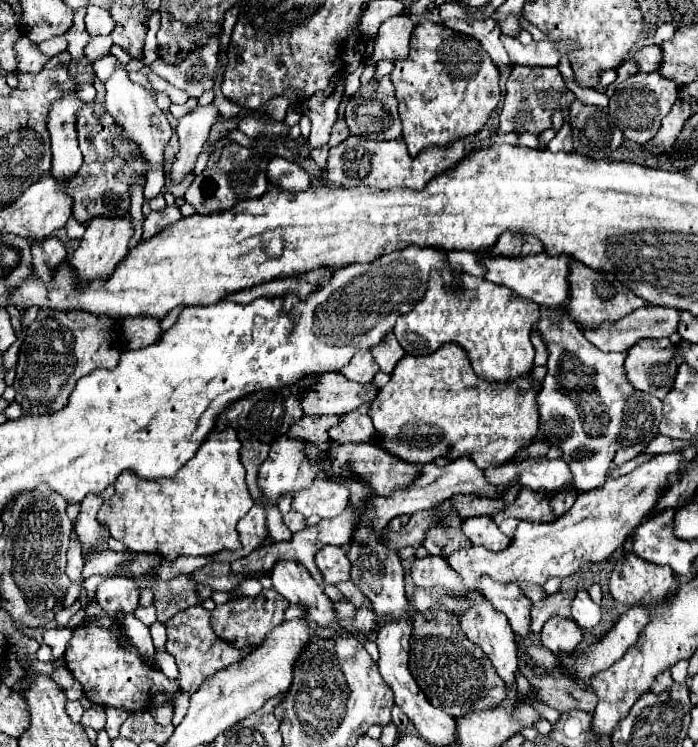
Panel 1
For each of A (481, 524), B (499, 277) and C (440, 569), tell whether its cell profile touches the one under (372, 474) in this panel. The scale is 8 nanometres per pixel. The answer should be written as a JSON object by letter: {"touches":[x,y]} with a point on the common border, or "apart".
{"A":"apart","B":"apart","C":"apart"}

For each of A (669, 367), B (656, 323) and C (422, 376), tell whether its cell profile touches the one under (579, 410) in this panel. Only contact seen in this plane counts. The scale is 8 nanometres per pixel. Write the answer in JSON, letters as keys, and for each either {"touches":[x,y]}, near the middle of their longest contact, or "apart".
{"A":{"touches":[634,386]},"B":{"touches":[597,346]},"C":{"touches":[537,411]}}

